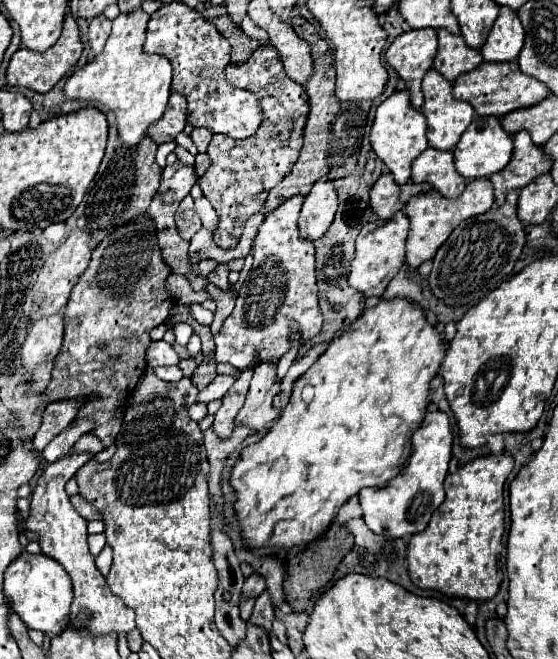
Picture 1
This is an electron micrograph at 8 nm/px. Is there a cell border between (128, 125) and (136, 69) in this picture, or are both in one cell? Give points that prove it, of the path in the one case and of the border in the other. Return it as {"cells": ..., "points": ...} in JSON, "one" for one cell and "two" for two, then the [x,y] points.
{"cells":"one","points":[[148,95]]}

